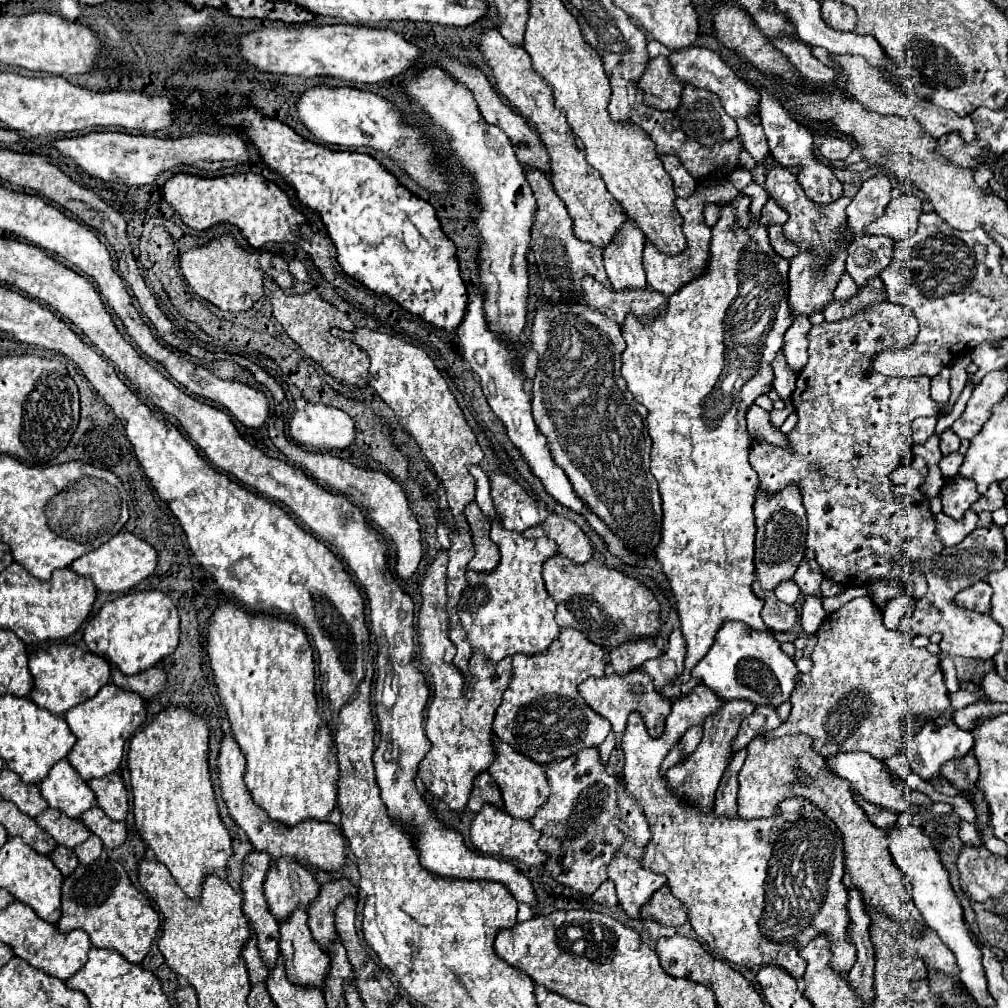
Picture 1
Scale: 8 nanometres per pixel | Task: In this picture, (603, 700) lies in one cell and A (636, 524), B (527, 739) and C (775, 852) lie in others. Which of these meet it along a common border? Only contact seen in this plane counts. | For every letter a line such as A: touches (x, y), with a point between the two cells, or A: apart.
A: apart
B: touches (590, 705)
C: touches (646, 724)

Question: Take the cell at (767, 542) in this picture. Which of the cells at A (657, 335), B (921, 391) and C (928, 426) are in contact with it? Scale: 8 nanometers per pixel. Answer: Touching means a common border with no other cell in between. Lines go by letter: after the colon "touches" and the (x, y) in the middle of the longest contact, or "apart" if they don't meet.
A: touches (754, 534)
B: touches (801, 500)
C: apart

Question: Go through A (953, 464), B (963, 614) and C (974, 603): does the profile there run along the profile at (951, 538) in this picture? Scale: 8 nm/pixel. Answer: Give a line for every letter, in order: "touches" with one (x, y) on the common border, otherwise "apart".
A: apart
B: touches (962, 540)
C: apart

